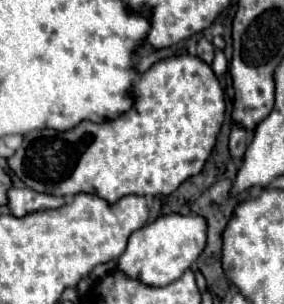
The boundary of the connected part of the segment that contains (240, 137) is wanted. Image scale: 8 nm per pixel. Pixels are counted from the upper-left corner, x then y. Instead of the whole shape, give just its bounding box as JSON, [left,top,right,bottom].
[229,127,249,159]

